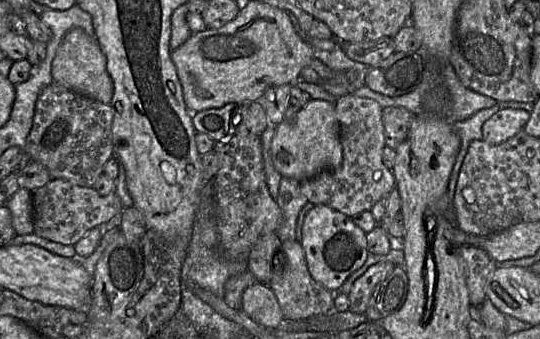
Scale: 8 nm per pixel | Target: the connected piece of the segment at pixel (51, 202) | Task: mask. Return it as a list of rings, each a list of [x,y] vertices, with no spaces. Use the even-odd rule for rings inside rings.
[[[52,179],[32,194],[34,233],[64,245],[74,246],[88,230],[101,226],[123,211],[116,192],[101,195],[93,187],[79,186],[66,179]]]

